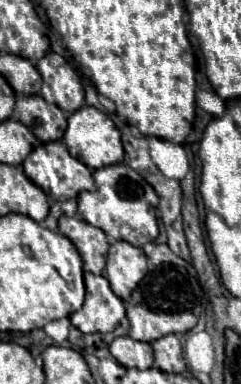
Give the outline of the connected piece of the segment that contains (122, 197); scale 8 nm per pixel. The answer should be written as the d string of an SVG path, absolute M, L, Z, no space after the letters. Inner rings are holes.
M109 165L93 171L97 191L77 197L79 201L79 215L93 227L101 229L111 241L125 241L135 247L143 247L151 243L159 235L155 207L145 197L157 197L157 193L145 183L145 179L127 165Z

